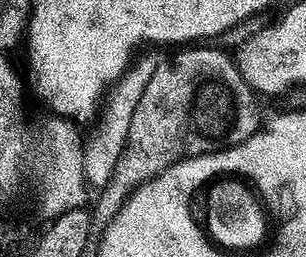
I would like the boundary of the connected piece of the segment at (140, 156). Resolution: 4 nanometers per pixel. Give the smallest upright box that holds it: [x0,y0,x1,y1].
[91,45,262,232]

